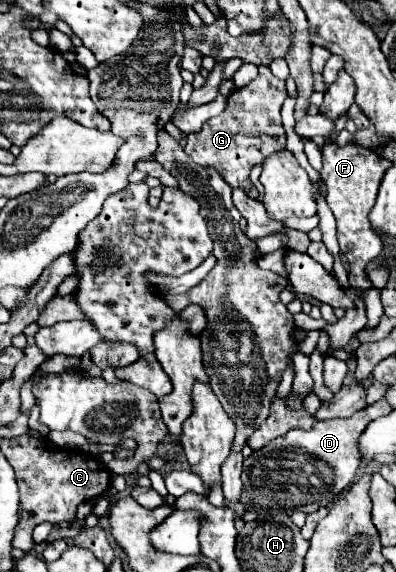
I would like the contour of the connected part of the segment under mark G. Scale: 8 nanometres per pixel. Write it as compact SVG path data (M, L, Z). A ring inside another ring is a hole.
M269 67L265 71L259 71L257 79L253 79L243 89L235 89L229 95L227 107L221 115L211 117L203 123L203 129L199 133L191 133L187 137L185 153L195 163L217 169L231 187L249 191L253 187L249 181L251 167L263 163L271 153L285 149L285 129L279 115L285 97L285 81L277 79Z

